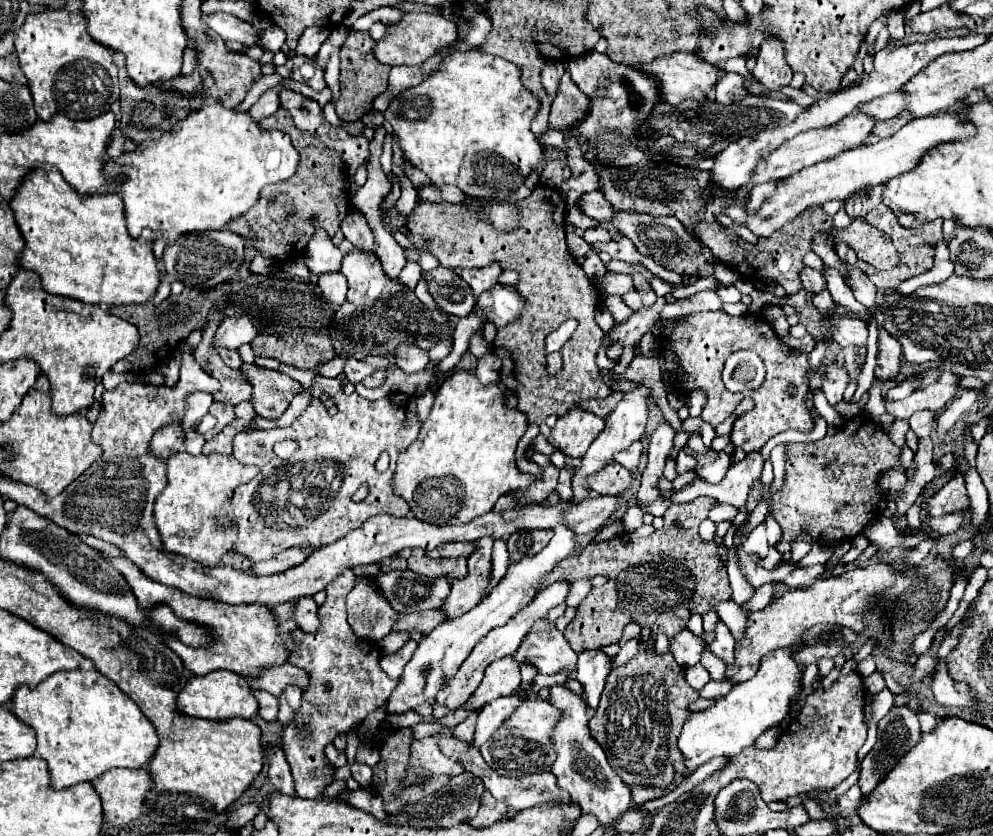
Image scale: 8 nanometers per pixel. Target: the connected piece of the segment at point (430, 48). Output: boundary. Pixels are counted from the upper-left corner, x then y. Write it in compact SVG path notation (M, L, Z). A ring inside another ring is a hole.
M410 12L406 14L398 24L394 24L390 28L390 34L384 36L382 40L378 40L374 56L390 66L414 66L414 64L422 64L424 60L428 60L430 56L434 56L436 52L440 52L446 46L452 46L458 40L458 28L454 22L438 16L438 14L426 14L426 12Z

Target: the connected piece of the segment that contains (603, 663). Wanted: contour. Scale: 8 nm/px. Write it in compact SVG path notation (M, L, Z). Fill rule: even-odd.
M590 650L578 656L576 680L584 686L584 698L590 708L598 706L608 672L608 656L602 650Z

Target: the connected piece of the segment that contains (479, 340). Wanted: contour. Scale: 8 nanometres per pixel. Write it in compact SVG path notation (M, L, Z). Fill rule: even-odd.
M475 334L468 346L468 350L477 358L482 357L489 351L490 345L484 340L481 334Z

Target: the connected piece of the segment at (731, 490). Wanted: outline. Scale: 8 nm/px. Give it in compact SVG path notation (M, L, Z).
M760 452L746 454L744 460L730 466L730 470L726 472L722 482L708 484L702 480L694 480L692 486L688 486L686 490L674 492L672 502L690 502L698 496L710 496L710 498L716 498L718 502L732 504L738 510L746 510L748 494L750 494L754 482L760 480L762 466L764 466L764 460L762 460Z

